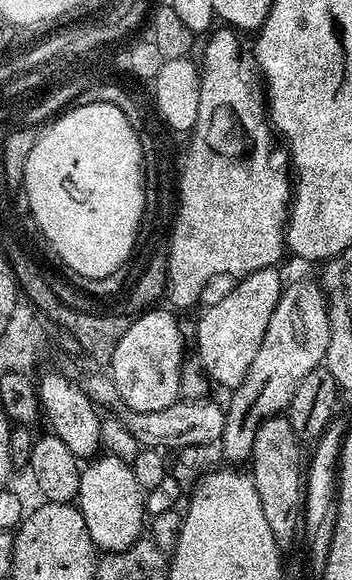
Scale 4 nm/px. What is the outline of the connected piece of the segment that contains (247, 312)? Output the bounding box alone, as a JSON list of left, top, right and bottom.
[196,267,283,390]

